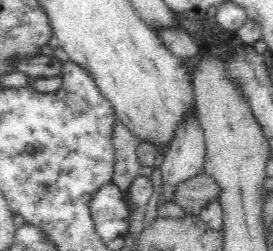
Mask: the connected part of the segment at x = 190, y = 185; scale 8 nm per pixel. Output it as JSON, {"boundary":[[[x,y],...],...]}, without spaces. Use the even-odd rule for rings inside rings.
{"boundary":[[[200,173],[182,181],[174,191],[170,201],[176,202],[187,213],[199,215],[206,203],[218,199],[220,186],[206,173]]]}

